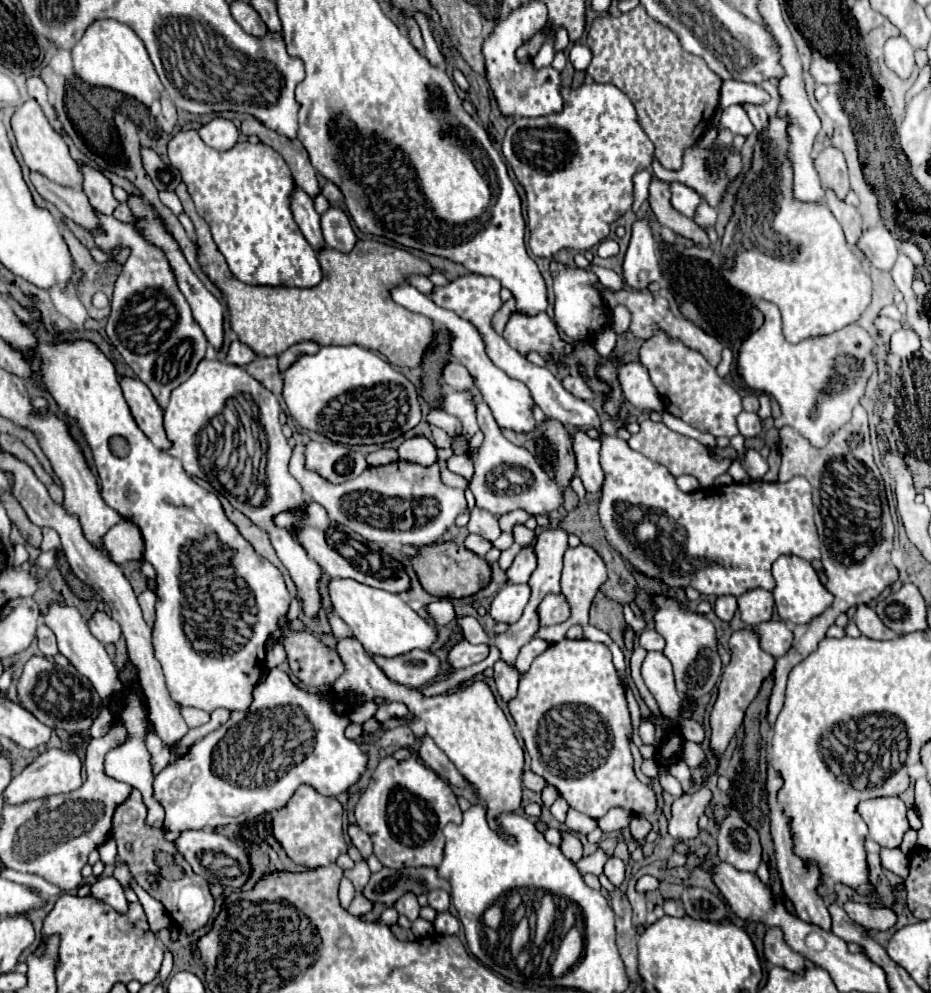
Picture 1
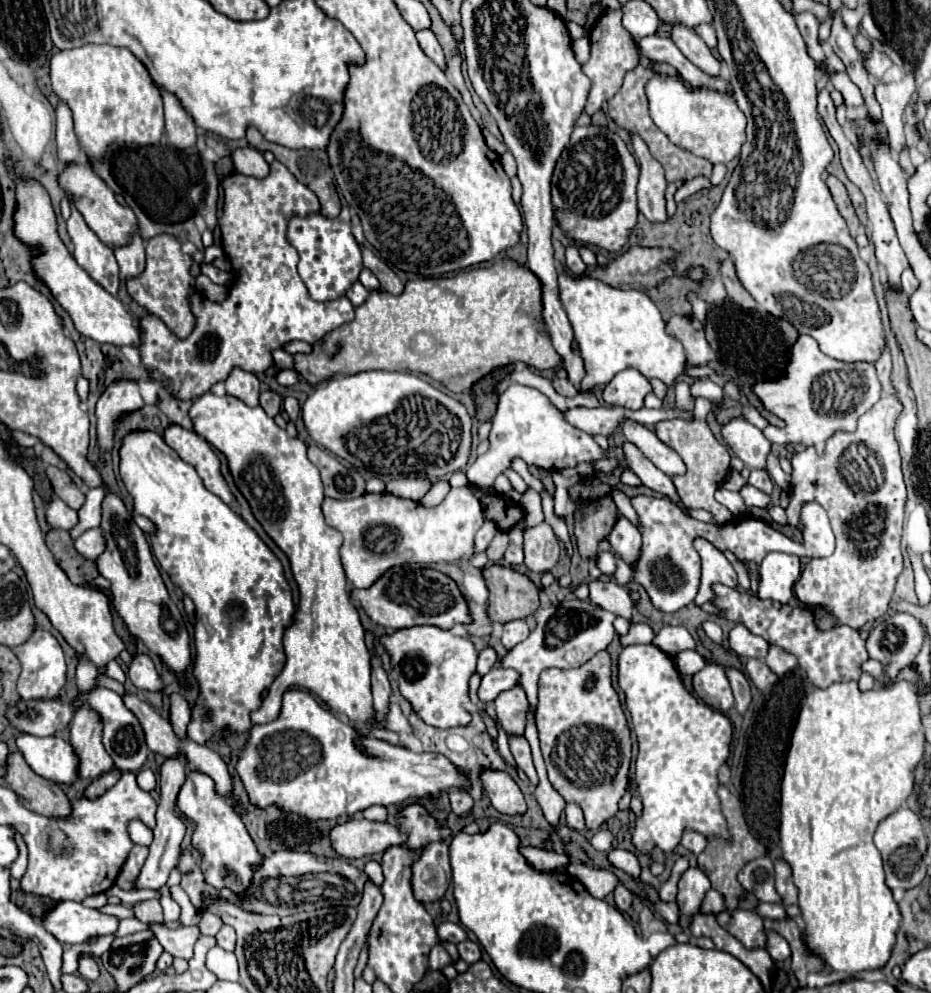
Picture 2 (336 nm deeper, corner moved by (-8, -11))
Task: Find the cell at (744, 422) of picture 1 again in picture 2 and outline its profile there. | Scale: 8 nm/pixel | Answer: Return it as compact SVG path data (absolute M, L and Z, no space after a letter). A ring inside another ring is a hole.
M752 471L750 477L748 477L748 483L756 489L760 489L762 493L766 495L772 495L772 489L774 489L774 483L770 481L770 475L766 471Z

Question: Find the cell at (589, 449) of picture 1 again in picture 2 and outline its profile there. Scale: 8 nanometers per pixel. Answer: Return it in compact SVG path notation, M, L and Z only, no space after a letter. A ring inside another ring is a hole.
M618 517L608 541L614 547L616 555L634 569L640 557L640 547L642 547L640 531L632 523L628 523L628 519Z

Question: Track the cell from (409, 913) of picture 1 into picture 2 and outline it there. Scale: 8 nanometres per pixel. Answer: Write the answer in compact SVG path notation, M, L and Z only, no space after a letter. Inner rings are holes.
M438 943L432 951L430 951L430 969L438 971L438 969L444 969L446 965L452 963L452 957L446 953L446 949Z

